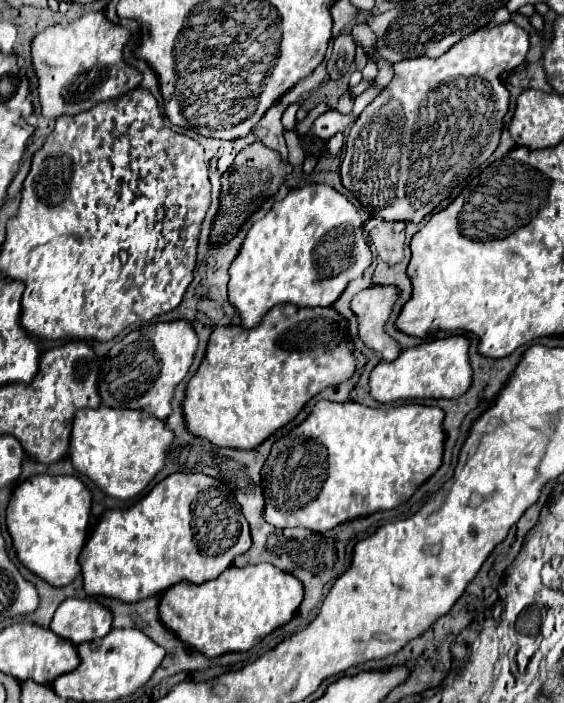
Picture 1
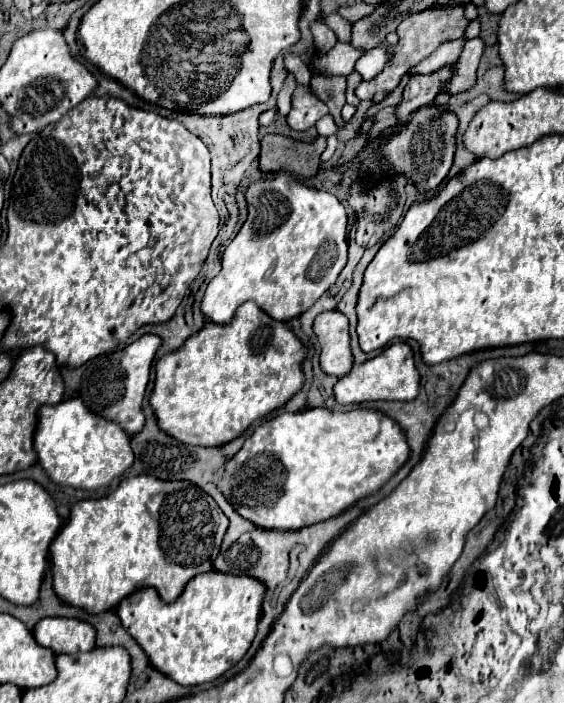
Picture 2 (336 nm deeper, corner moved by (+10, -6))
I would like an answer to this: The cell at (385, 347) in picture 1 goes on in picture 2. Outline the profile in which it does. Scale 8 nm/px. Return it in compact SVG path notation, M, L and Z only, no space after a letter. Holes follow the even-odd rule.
M339 310L323 312L313 322L313 332L319 340L319 364L329 376L345 376L353 366L349 348L349 322Z

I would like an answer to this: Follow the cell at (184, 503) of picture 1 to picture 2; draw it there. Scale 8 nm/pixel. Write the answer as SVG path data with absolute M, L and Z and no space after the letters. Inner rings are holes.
M131 476L131 478L125 478L107 496L79 500L77 504L71 506L69 522L59 530L59 534L55 536L55 540L49 546L49 560L51 560L51 574L53 574L53 590L55 590L55 594L65 604L75 606L75 608L83 608L89 614L101 614L105 610L113 610L125 596L129 596L133 590L139 590L139 588L155 588L159 592L159 596L161 596L163 602L173 602L183 592L185 584L193 576L197 576L201 572L213 570L213 560L219 554L219 546L221 546L221 538L225 536L227 522L229 520L225 518L225 514L221 512L221 508L215 504L215 500L209 494L205 494L201 488L197 488L197 486L189 484L189 482L165 482L165 480L157 480L153 476Z

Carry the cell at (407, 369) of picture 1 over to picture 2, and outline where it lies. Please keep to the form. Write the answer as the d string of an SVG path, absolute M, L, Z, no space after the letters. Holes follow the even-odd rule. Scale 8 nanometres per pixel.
M397 342L387 346L375 358L355 364L351 372L333 388L333 396L339 404L361 404L361 402L377 402L377 400L413 400L419 392L419 372L413 364L413 352L405 342Z

